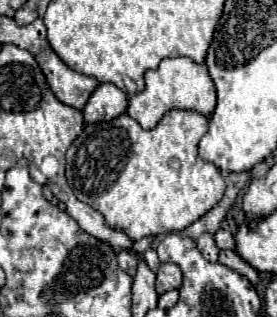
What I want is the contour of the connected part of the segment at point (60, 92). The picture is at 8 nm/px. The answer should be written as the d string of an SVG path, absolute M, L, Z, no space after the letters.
M46 45L42 53L36 55L36 61L46 75L46 81L52 89L52 93L64 103L74 109L82 109L92 95L92 91L98 87L98 81L94 77L82 75L72 71L64 61Z

